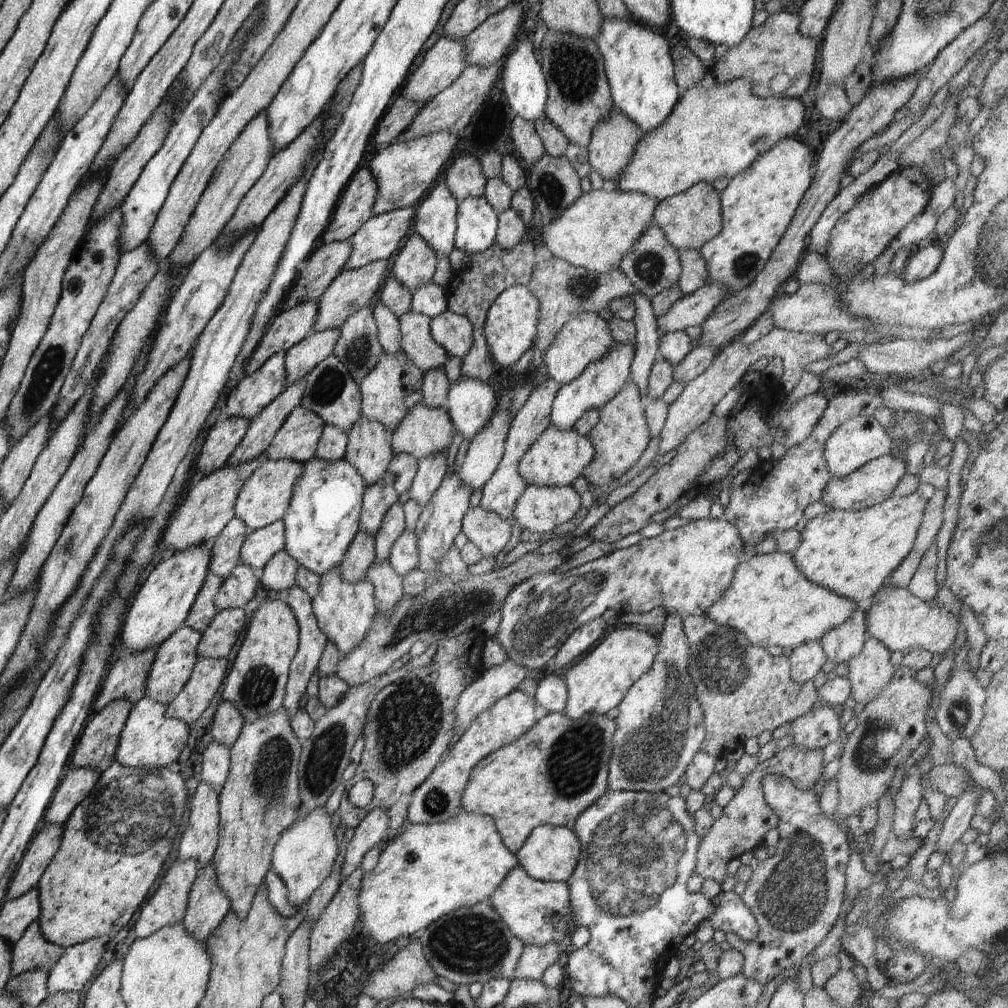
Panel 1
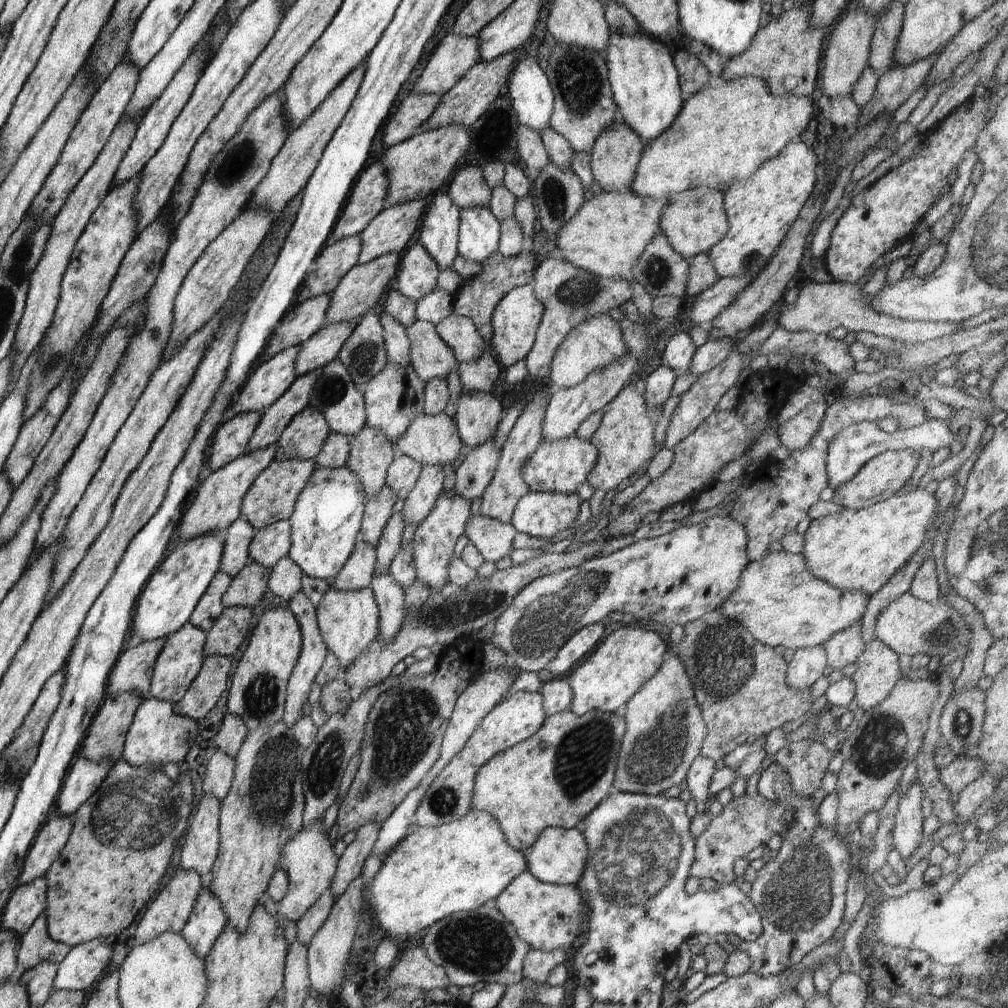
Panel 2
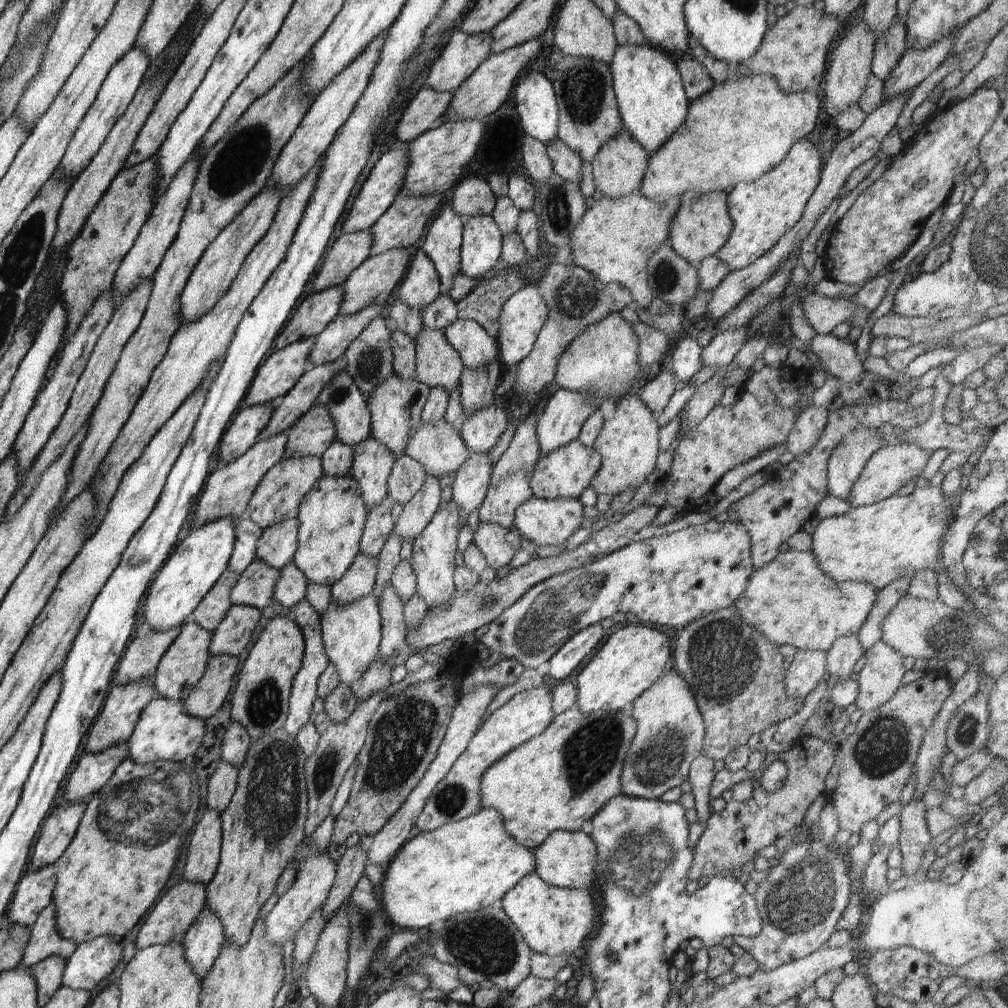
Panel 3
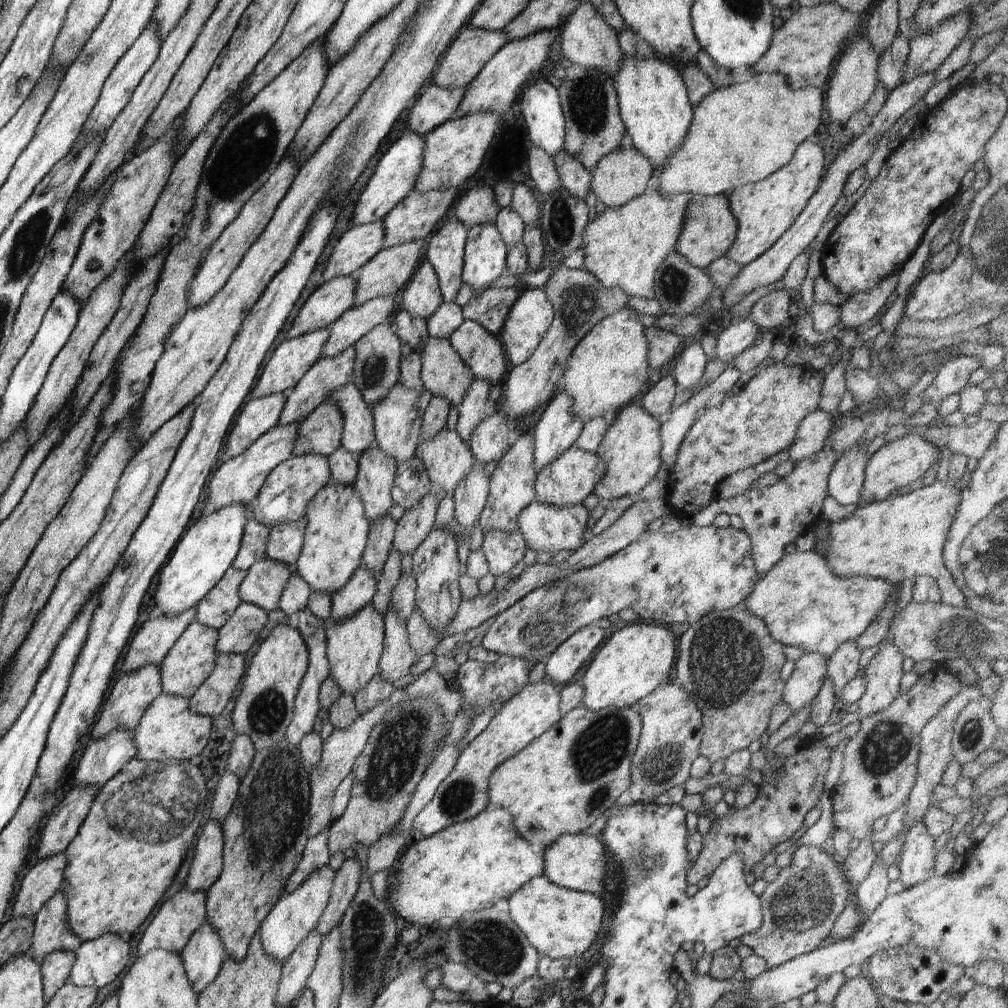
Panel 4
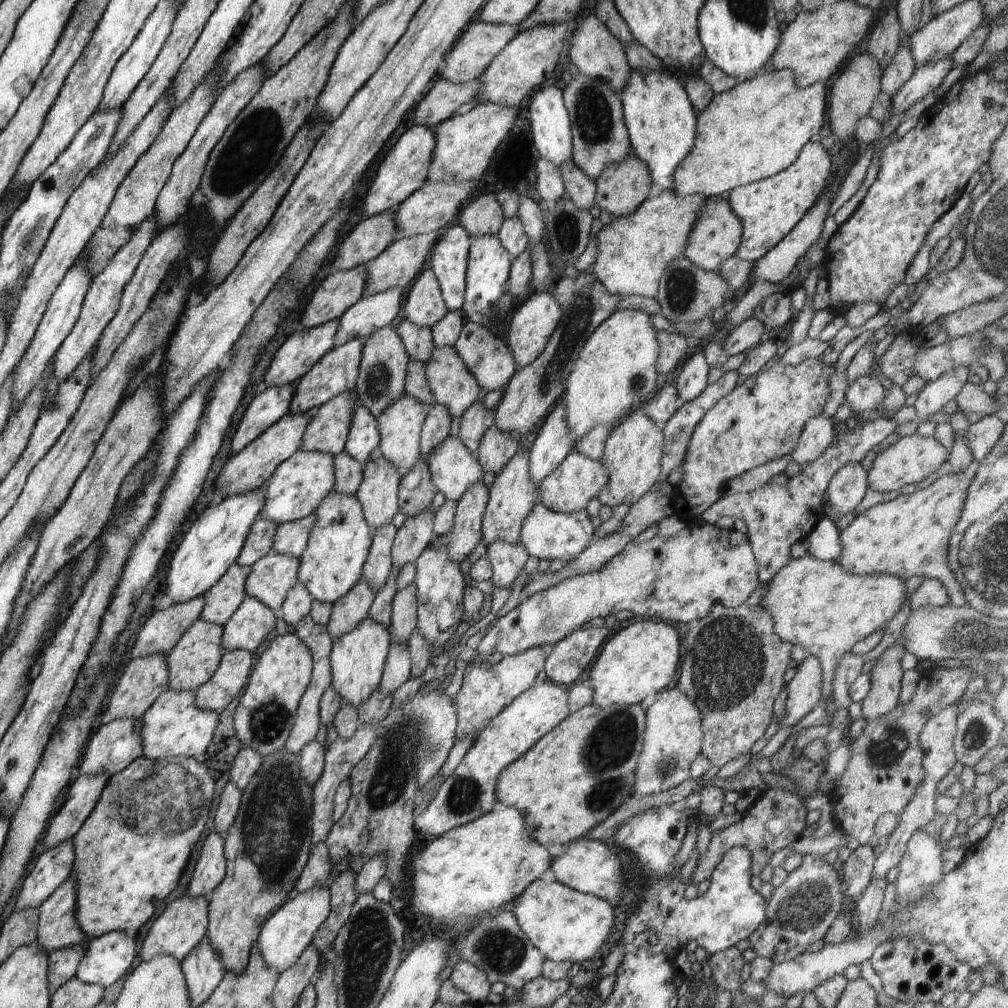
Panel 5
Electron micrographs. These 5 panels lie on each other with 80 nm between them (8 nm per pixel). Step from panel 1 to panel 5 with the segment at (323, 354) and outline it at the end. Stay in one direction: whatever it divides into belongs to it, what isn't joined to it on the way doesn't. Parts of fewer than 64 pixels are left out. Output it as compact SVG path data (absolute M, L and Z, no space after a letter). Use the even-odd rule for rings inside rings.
M400 286L388 288L373 296L363 296L339 319L338 332L333 348L338 348L354 338L367 338L380 328L390 325L402 308L403 289Z

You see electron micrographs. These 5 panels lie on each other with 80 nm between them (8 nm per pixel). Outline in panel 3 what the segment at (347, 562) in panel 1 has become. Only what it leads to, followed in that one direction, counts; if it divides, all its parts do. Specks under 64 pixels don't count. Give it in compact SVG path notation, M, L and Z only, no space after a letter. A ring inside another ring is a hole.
M360 550L342 578L331 584L332 600L335 603L349 603L374 594L376 573L376 558Z

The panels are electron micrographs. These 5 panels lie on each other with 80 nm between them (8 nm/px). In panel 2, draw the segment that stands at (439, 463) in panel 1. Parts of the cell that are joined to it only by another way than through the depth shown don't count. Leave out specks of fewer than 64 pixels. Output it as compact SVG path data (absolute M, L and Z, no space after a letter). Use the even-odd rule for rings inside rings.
M421 465L421 473L414 488L405 498L402 511L406 523L414 523L418 526L434 508L436 499L444 489L446 469L442 465Z

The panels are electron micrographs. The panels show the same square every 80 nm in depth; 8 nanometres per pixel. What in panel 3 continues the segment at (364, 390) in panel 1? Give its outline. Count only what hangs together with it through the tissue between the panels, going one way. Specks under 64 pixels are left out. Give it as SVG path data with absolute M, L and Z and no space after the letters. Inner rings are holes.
M395 372L384 379L379 387L371 392L367 400L371 418L371 435L384 443L394 454L405 454L406 445L413 437L414 431L422 425L421 412L426 404L431 388L418 382L415 377L401 377Z

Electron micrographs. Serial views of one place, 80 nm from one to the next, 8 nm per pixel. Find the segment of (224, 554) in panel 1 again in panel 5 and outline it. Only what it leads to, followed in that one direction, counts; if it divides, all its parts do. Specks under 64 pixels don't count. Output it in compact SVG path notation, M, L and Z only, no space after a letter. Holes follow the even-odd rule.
M257 519L250 528L246 542L235 564L252 567L258 560L272 553L272 540L278 524L270 520Z

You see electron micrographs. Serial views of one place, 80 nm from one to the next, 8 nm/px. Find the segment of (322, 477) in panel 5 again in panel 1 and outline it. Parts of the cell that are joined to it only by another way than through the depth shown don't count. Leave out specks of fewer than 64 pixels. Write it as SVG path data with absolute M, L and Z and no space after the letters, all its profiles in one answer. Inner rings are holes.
M267 459L245 480L234 503L235 516L246 525L249 532L282 521L289 505L294 483L302 474L304 465L288 459Z

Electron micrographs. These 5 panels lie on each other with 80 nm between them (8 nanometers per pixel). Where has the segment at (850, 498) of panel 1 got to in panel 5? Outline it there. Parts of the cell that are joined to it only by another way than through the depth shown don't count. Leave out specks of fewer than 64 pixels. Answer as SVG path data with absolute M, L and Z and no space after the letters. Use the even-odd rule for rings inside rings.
M918 435L904 436L884 452L880 452L867 472L867 482L875 492L900 491L903 486L917 484L938 471L941 465L949 460L946 447L938 440Z

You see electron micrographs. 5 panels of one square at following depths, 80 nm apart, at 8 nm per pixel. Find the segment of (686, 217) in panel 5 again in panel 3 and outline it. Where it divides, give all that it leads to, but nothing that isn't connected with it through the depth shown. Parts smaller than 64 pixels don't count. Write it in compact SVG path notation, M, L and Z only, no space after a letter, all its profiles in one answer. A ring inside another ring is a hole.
M640 192L611 199L600 198L591 208L587 208L583 217L576 223L574 230L569 234L570 248L573 263L595 274L602 284L622 284L631 292L634 303L647 309L652 300L653 292L647 283L647 262L655 254L657 248L669 240L669 224L680 206L681 198L673 196L665 201L655 203L642 196Z

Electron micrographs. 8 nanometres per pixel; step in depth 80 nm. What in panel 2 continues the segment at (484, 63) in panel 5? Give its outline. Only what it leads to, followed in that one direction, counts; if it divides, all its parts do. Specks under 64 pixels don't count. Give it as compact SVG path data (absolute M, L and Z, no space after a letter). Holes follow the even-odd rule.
M448 33L436 46L422 74L415 82L412 95L443 95L479 60L478 39Z

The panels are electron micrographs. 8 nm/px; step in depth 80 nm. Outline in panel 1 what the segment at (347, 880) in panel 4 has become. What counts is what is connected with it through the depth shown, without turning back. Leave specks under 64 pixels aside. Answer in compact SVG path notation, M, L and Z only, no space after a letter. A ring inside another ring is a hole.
M376 807L358 824L345 850L345 859L341 866L341 880L358 868L363 856L371 848L374 848L374 845L386 842L389 818L390 812L388 809Z

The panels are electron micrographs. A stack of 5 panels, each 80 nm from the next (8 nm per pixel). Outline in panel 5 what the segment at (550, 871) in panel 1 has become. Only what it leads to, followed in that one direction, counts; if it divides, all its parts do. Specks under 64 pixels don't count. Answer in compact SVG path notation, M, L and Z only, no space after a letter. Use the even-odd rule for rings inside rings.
M582 838L565 845L565 852L558 858L552 857L551 867L559 883L583 894L592 894L608 902L617 904L626 890L622 882L622 868L618 862L619 856L612 850L612 846L604 842Z

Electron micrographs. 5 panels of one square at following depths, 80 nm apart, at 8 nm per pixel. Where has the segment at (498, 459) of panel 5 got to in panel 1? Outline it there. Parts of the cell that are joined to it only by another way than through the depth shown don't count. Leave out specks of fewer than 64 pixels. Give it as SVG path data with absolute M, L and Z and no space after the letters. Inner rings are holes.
M461 374L448 389L447 413L457 432L471 441L493 415L497 399L487 382Z

